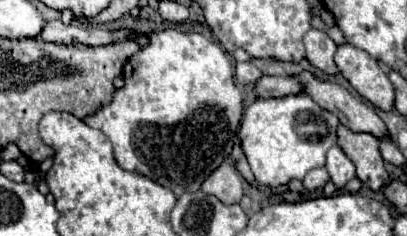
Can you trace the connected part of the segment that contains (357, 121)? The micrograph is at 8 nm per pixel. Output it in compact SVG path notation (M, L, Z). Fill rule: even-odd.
M301 72L299 82L303 84L303 90L325 110L335 114L343 126L347 126L353 132L367 132L375 138L389 136L385 122L375 114L367 102L351 96L343 86L333 82L321 82L309 72Z

